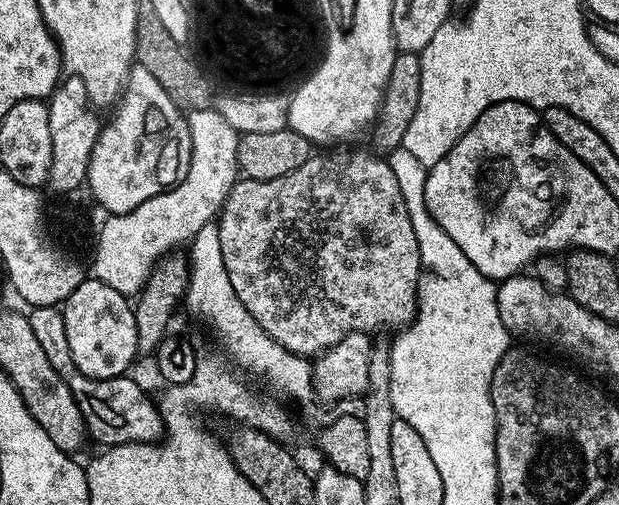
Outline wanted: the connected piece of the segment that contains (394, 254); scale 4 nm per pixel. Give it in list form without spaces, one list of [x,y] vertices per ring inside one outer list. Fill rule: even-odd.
[[[317,153],[312,159],[299,165],[299,169],[283,177],[262,180],[246,178],[244,182],[237,188],[234,186],[232,188],[234,191],[229,197],[233,202],[233,208],[229,211],[229,228],[224,228],[223,231],[225,264],[239,301],[247,305],[247,313],[251,313],[251,317],[255,317],[255,321],[263,325],[263,329],[271,338],[279,341],[291,353],[302,357],[313,357],[327,347],[334,347],[351,331],[369,333],[372,332],[372,327],[379,326],[381,322],[390,323],[393,327],[398,326],[397,328],[402,324],[408,325],[413,322],[417,310],[416,289],[417,278],[421,272],[421,258],[415,241],[415,231],[411,229],[411,217],[403,201],[403,193],[399,193],[399,181],[395,181],[393,168],[384,158],[353,159],[348,163],[345,159],[332,159],[329,155]]]

